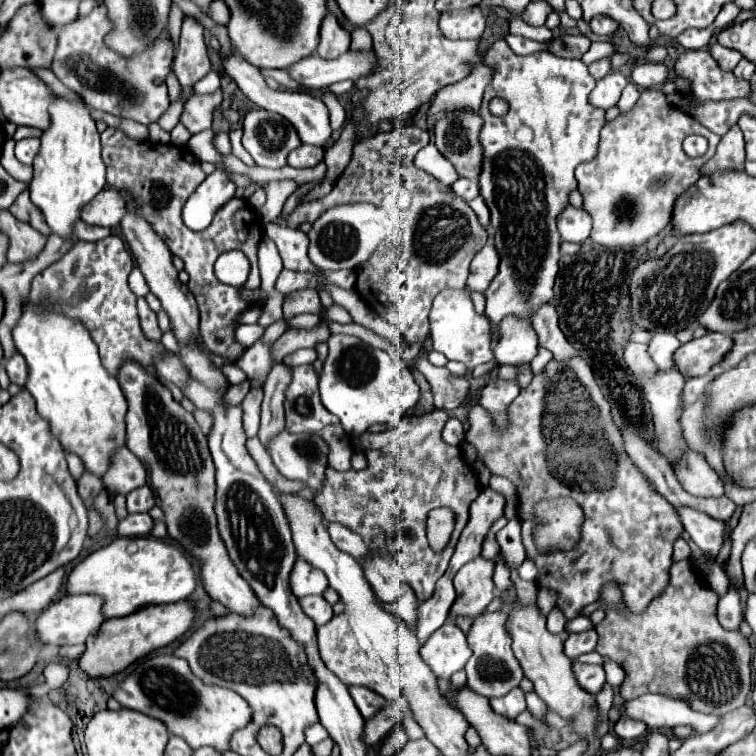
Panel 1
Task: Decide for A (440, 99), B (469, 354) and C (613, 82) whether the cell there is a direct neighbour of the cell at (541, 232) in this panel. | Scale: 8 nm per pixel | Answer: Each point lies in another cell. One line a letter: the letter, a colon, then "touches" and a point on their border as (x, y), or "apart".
A: touches (488, 85)
B: touches (490, 327)
C: touches (592, 104)

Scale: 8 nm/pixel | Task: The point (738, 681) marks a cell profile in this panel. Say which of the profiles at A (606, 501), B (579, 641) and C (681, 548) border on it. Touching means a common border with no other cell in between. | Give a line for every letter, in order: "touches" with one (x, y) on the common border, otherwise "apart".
A: touches (623, 594)
B: touches (597, 638)
C: touches (681, 559)

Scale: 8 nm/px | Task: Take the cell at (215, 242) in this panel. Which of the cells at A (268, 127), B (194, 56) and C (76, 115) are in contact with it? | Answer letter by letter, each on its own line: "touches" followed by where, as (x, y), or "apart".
A: apart
B: apart
C: touches (102, 159)

